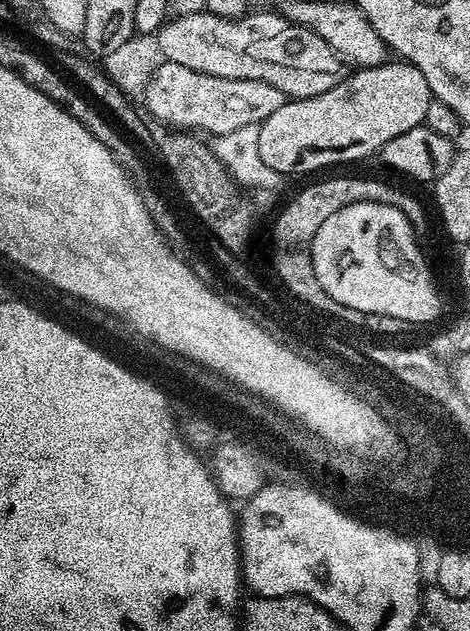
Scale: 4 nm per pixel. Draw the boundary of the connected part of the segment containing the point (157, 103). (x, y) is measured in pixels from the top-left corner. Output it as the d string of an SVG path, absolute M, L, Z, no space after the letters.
M168 61L156 70L150 81L145 82L144 89L146 89L146 109L153 120L169 125L171 129L197 131L199 134L210 133L209 135L214 137L240 131L240 127L259 126L264 119L268 119L268 115L272 115L272 111L280 111L282 104L288 100L286 94L263 81L218 78L216 75L202 74L200 71L189 70L179 63Z

